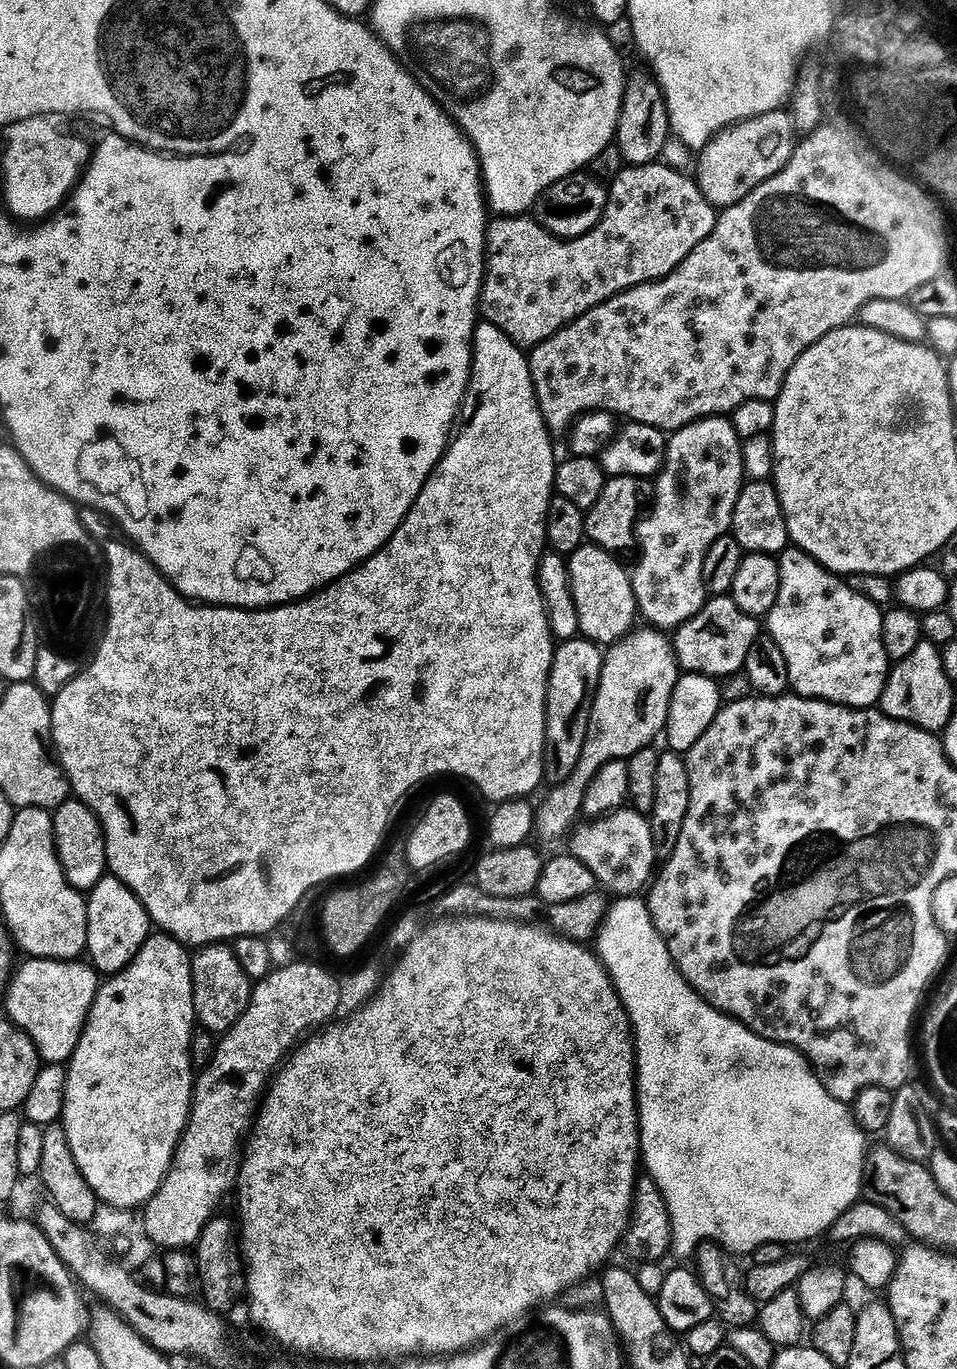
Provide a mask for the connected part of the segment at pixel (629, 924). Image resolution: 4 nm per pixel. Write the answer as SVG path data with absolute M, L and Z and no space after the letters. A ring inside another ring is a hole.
M636 896L617 899L611 905L604 926L594 941L595 951L612 977L612 987L616 989L624 1004L624 1011L632 1022L634 1043L636 1046L636 1090L638 1093L638 1111L640 1113L640 1154L642 1168L652 1177L666 1206L668 1217L672 1220L673 1253L690 1257L700 1248L702 1242L711 1242L720 1248L732 1252L755 1253L756 1249L767 1244L793 1246L803 1240L816 1240L823 1237L858 1203L864 1186L864 1157L866 1155L865 1133L860 1131L856 1119L852 1117L849 1105L843 1100L836 1100L822 1086L822 1082L812 1071L812 1065L801 1056L795 1048L787 1048L784 1044L775 1044L758 1034L751 1032L744 1024L730 1016L725 1016L718 1009L710 1007L689 984L676 968L670 958L670 950L666 950L666 942L658 934L652 921L647 903Z

